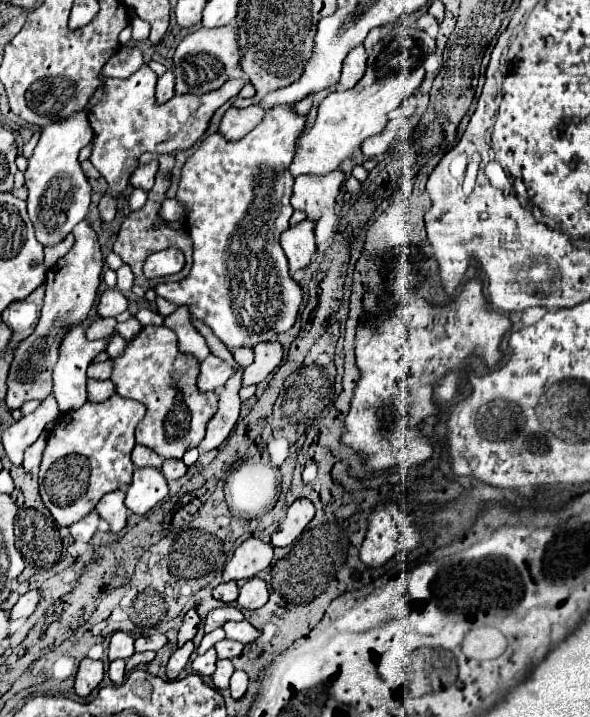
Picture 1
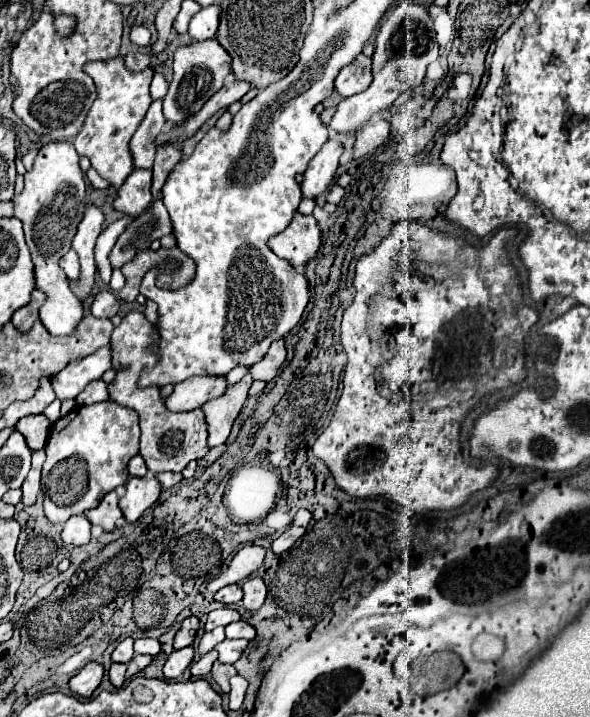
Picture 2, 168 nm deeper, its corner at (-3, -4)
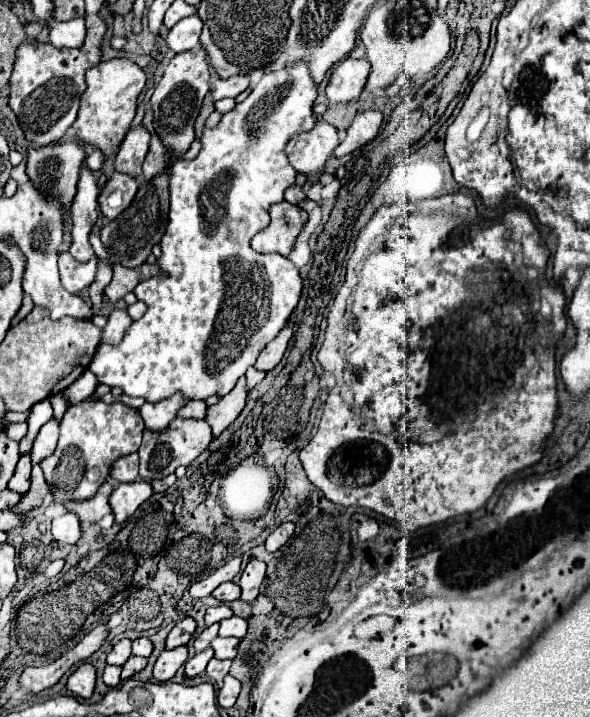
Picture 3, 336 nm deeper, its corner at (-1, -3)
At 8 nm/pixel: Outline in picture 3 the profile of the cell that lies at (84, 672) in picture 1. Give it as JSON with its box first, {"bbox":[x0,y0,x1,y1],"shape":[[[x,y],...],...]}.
{"bbox":[67,662,95,698],"shape":[[[83,662],[67,680],[67,688],[79,696],[79,698],[91,698],[93,694],[93,688],[95,688],[95,666],[91,666],[89,662]]]}

